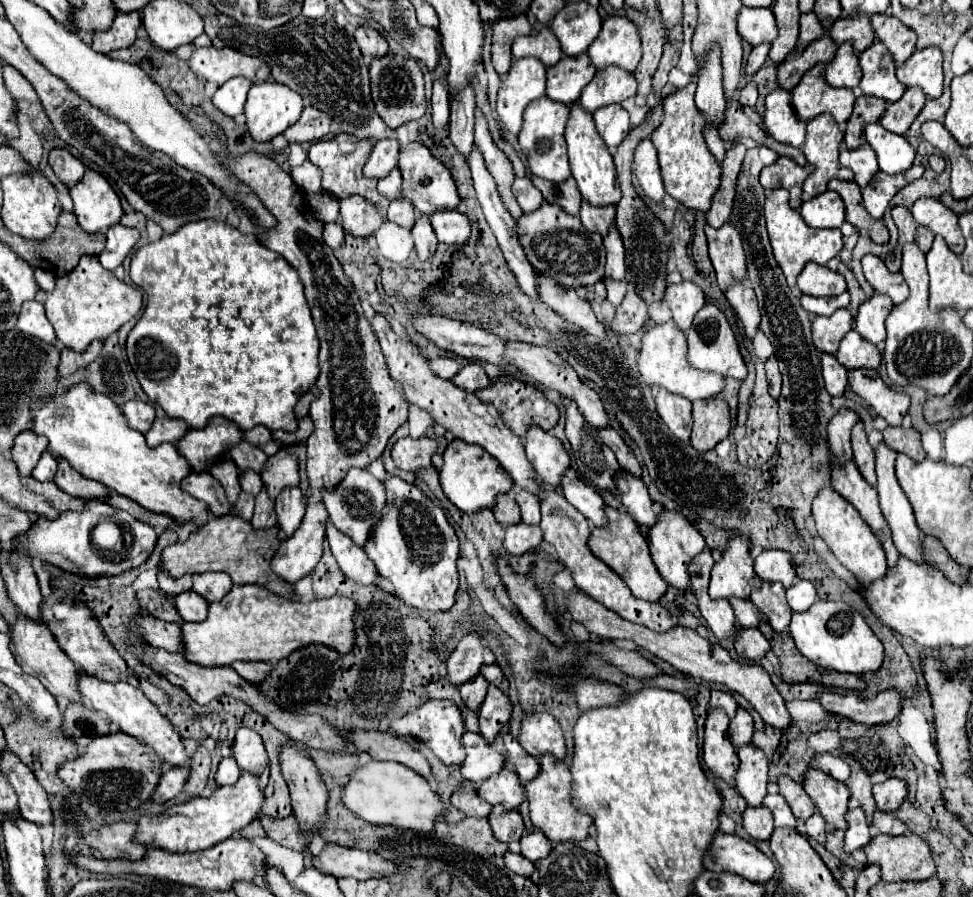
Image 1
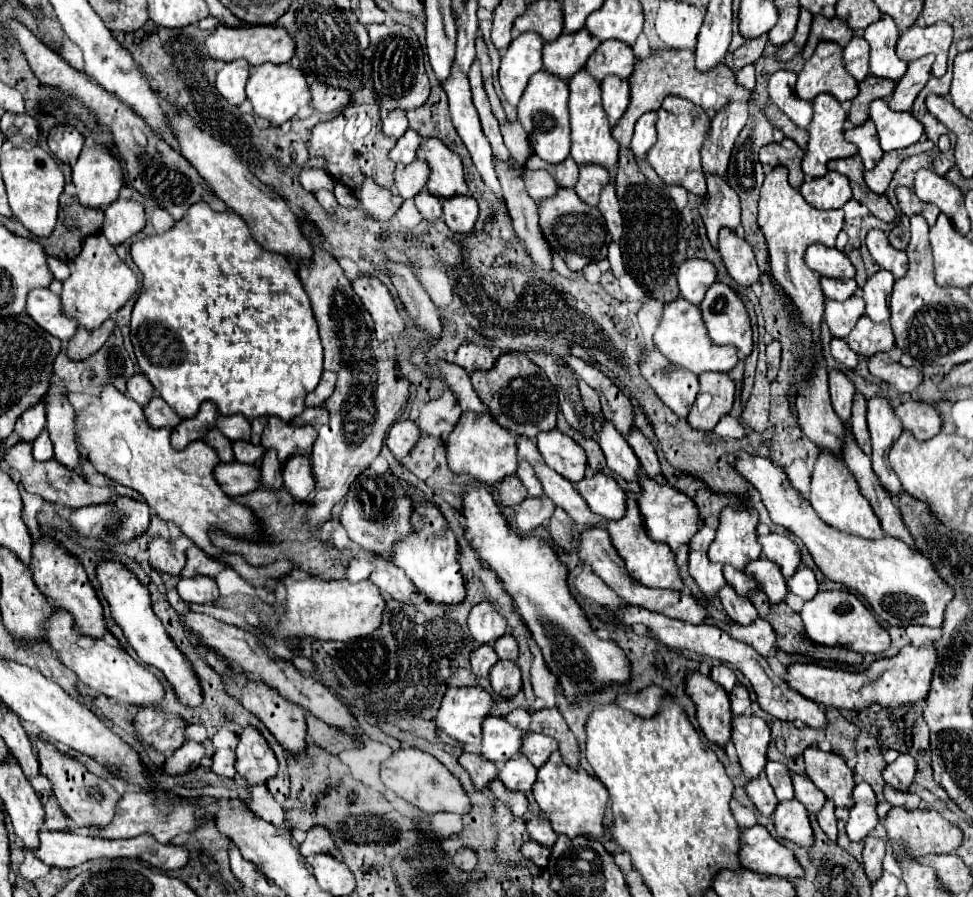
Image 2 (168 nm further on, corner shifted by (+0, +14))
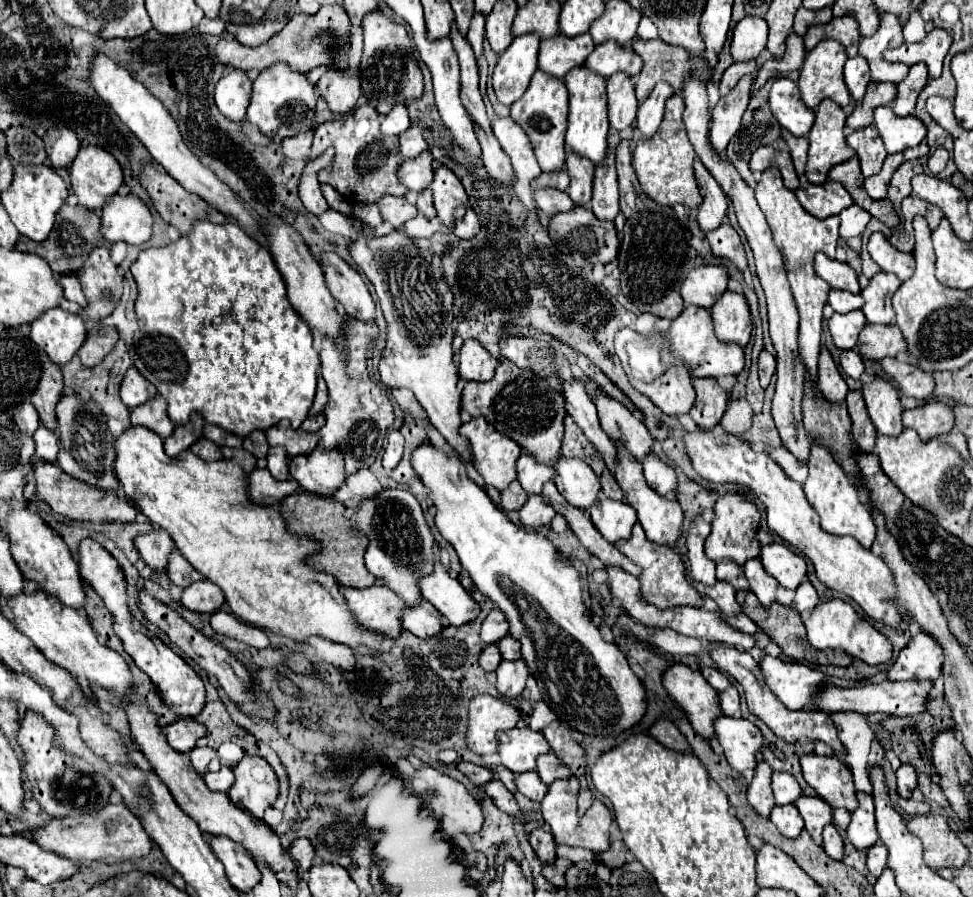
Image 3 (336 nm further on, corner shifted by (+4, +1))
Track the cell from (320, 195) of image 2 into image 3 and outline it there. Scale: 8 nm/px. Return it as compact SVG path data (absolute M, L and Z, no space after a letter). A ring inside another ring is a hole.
M333 149L325 151L323 155L319 155L317 159L313 161L307 161L305 169L303 169L303 175L301 175L301 183L299 183L299 197L305 205L305 209L313 215L321 215L325 213L329 207L327 207L327 201L323 199L323 193L319 191L319 181L317 181L317 173L331 165L333 161Z

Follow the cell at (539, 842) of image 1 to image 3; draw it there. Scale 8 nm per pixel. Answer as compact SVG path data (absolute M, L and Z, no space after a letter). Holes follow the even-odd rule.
M533 829L529 833L529 843L533 851L537 853L541 863L553 863L555 861L555 841L553 835L547 829Z

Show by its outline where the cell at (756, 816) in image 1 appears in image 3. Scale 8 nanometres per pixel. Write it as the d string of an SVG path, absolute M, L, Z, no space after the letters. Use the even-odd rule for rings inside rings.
M759 761L753 781L747 789L747 801L761 817L769 817L771 809L775 807L775 799L771 793L771 773L771 767L765 761Z

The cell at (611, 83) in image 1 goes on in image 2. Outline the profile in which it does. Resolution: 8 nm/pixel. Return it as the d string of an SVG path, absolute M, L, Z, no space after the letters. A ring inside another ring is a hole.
M601 42L595 54L587 60L587 66L591 76L597 80L603 80L607 74L617 74L619 78L629 78L635 70L635 54L633 48L623 42Z

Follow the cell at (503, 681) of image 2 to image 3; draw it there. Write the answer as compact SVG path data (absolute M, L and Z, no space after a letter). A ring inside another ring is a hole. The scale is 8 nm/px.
M521 659L519 661L501 661L495 673L497 673L497 691L503 697L515 699L523 693L529 669Z

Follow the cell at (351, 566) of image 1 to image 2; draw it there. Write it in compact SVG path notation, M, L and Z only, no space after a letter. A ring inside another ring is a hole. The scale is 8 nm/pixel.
M373 556L375 560L375 574L371 574L371 582L375 586L379 586L379 590L387 596L391 596L393 600L411 606L413 604L413 596L419 594L415 584L405 576L405 572L401 568L397 568L393 562Z

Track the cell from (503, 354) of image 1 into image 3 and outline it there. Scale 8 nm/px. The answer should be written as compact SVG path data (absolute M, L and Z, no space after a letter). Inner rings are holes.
M585 379L585 391L593 399L593 403L599 411L603 431L607 431L607 435L617 445L621 445L637 461L641 461L651 451L651 435L649 435L647 427L625 405L621 405L613 397L605 395L599 387L595 387L587 379Z

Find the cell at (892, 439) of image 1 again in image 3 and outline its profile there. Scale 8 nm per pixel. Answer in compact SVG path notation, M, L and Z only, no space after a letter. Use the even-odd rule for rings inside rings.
M927 403L911 411L903 411L903 425L915 429L923 441L945 435L953 427L953 411L945 403Z

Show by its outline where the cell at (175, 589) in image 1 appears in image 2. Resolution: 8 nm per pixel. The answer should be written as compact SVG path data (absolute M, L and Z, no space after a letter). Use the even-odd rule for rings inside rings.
M153 538L149 542L149 562L157 572L167 572L167 574L179 574L185 566L185 552L175 550L173 540L167 538Z

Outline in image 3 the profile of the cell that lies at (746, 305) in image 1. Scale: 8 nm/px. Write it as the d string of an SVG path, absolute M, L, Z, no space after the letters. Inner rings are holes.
M723 223L719 229L707 233L707 241L715 257L727 259L741 273L747 269L747 257L745 257L743 243L729 223Z

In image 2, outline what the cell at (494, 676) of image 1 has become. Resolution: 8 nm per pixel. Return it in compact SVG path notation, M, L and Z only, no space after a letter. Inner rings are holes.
M503 634L495 644L495 652L501 660L517 660L517 654L519 654L519 646L517 646L517 640L511 636L511 634Z

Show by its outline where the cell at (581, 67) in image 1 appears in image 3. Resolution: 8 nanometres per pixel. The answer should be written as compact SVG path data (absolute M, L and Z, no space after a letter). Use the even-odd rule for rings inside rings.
M589 33L577 37L557 35L543 39L539 47L539 69L551 77L563 79L573 67L583 65L593 49L595 43Z

